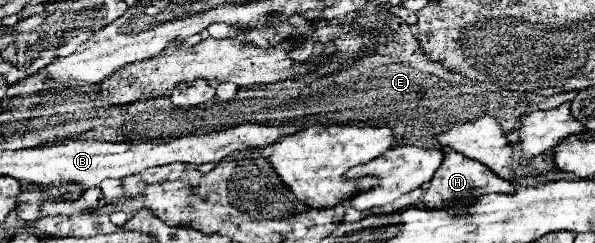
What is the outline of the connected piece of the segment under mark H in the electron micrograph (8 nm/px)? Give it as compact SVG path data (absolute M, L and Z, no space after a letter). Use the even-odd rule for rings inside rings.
M448 151L444 155L442 165L438 167L438 171L434 173L434 177L430 179L426 193L424 193L424 205L426 209L446 209L446 211L464 211L468 207L472 207L476 203L476 199L480 199L486 193L514 193L514 183L500 179L498 175L494 175L486 165L464 157L458 151Z

